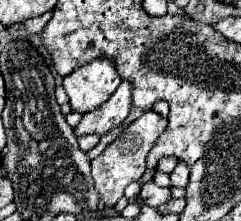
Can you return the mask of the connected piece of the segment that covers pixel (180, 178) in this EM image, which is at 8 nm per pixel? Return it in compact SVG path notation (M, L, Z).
M179 161L171 173L171 187L185 187L189 183L189 169Z

